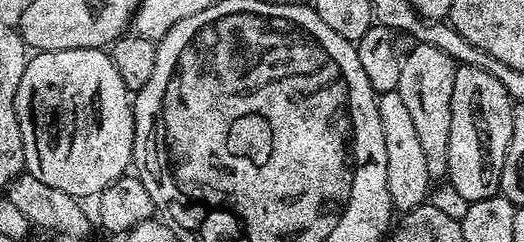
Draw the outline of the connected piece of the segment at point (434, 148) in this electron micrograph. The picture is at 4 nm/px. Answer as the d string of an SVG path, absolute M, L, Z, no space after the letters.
M416 43L409 55L403 56L400 76L395 91L406 101L406 110L414 120L414 129L422 141L426 156L426 169L433 181L443 180L448 173L450 153L450 101L454 93L457 64L442 49L425 43Z

